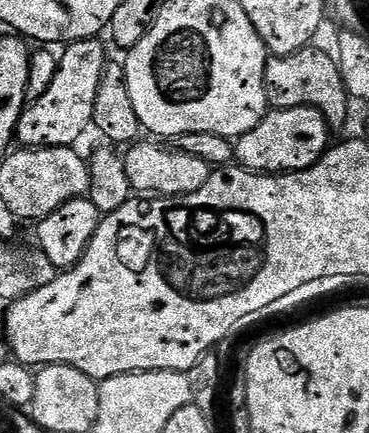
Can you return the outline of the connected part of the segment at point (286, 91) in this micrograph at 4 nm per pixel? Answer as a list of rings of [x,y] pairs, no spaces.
[[[316,45],[303,47],[293,55],[272,55],[264,74],[269,108],[313,107],[315,111],[322,113],[329,128],[342,126],[348,119],[350,96],[340,72],[339,62],[329,55],[319,51]]]

